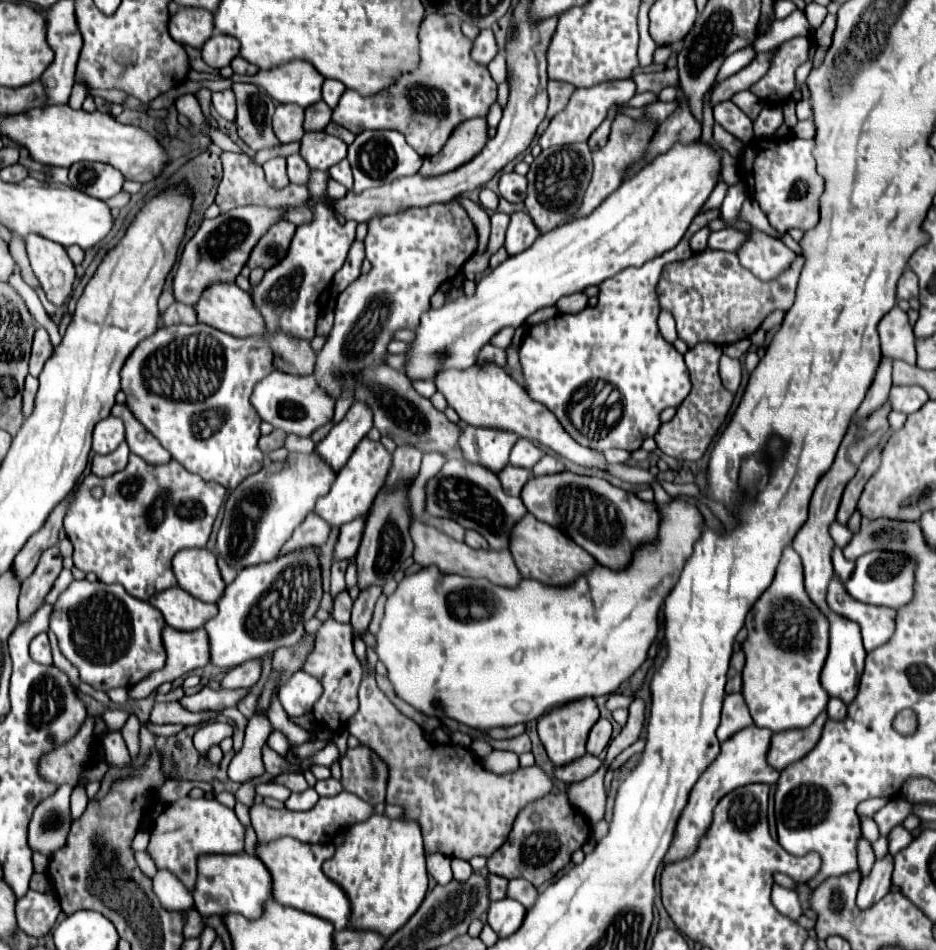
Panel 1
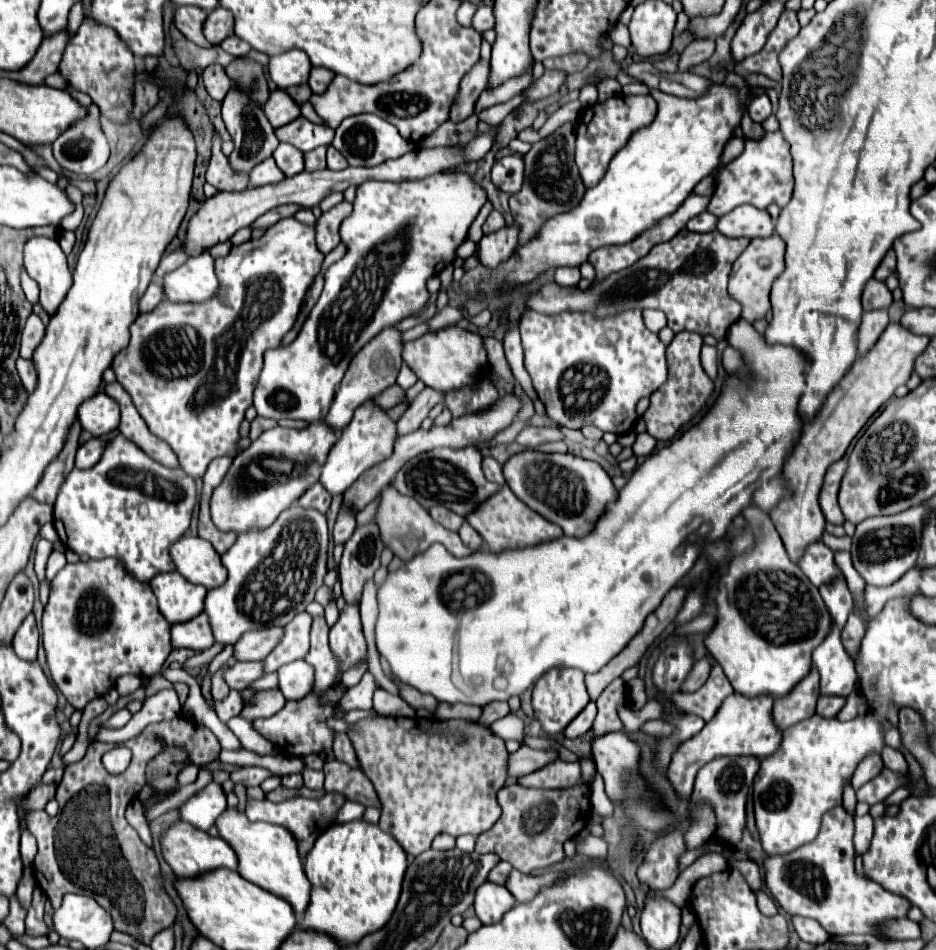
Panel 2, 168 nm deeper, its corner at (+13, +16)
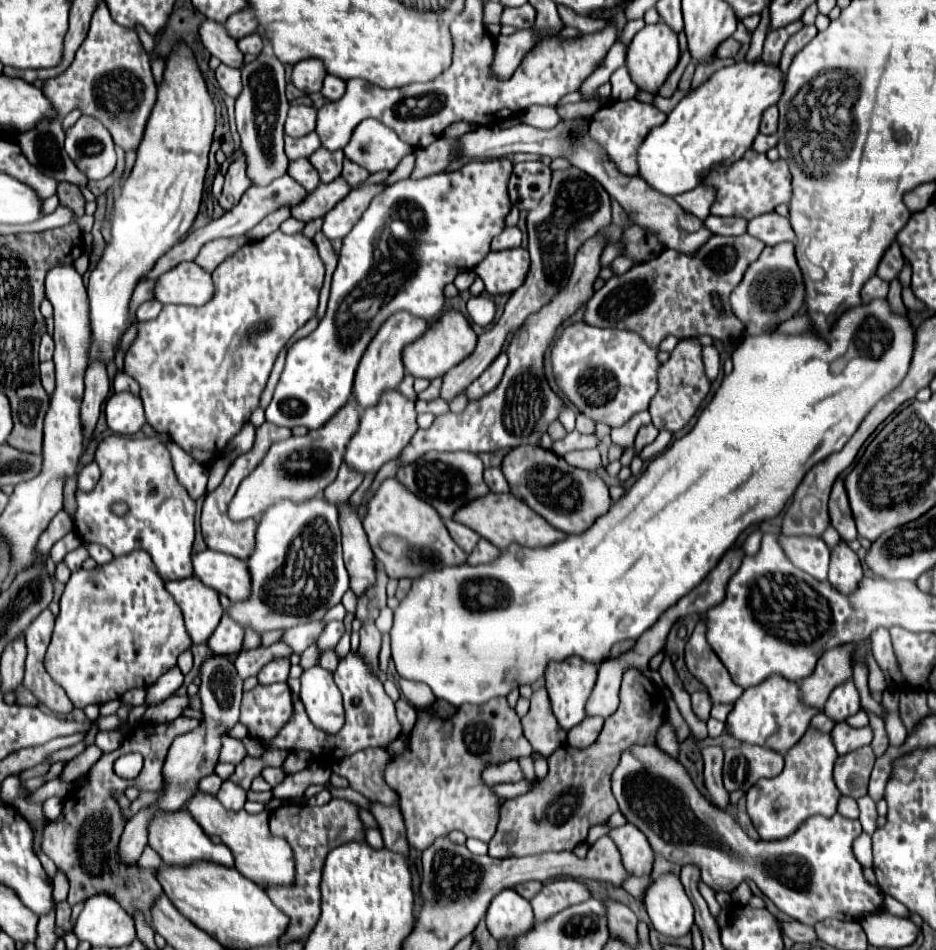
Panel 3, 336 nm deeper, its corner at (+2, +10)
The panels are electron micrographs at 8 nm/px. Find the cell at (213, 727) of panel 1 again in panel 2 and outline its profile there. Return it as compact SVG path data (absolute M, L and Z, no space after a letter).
M221 666L215 674L213 674L213 678L211 678L211 682L213 682L213 696L215 696L215 700L223 700L227 694L229 694L229 686L227 686L227 682L225 682L225 678L223 678L223 672L227 670L227 666Z

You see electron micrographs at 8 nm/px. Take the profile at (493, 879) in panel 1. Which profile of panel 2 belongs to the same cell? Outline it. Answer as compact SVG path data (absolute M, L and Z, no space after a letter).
M501 862L501 864L497 864L495 868L493 868L493 872L489 874L489 880L491 882L495 882L495 884L505 884L507 882L507 876L509 876L509 872L513 870L513 866L511 864L507 864L507 862Z

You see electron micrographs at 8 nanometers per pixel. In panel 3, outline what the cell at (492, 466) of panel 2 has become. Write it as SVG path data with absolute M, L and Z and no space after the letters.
M486 468L484 480L486 480L486 484L490 486L492 492L510 492L510 486L508 486L500 468Z

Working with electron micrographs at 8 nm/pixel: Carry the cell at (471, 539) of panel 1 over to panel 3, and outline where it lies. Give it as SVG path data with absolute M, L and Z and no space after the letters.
M480 538L480 542L476 544L476 550L472 550L472 554L468 556L468 564L472 564L472 566L476 566L476 564L488 564L498 554L500 554L500 550L494 544L490 544L488 540Z

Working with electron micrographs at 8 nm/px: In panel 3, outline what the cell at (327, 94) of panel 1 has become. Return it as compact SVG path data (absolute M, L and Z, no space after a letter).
M326 76L324 80L324 86L322 86L322 96L326 100L338 100L342 98L346 92L346 82L336 78L336 76Z

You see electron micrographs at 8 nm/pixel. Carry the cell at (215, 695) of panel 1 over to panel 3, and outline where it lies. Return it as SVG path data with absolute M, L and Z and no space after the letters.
M276 658L272 662L268 662L260 672L258 672L258 684L268 686L274 682L286 682L288 678L288 670L290 670L290 662L288 658Z

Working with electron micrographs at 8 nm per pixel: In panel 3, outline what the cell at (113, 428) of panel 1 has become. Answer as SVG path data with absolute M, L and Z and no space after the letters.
M126 392L112 394L106 402L106 422L108 428L116 434L130 436L140 432L142 424L146 422L142 400Z

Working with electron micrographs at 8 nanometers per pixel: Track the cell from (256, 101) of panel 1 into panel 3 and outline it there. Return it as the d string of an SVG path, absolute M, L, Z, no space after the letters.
M238 154L234 158L234 162L230 164L228 172L226 172L226 182L224 182L224 190L220 196L220 206L224 210L230 210L232 206L236 206L242 198L242 194L252 186L252 180L246 174L246 164L244 164L244 154Z

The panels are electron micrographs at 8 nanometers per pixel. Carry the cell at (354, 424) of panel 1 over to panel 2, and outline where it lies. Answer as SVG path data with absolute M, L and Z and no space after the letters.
M389 326L381 334L377 334L373 340L369 340L369 344L365 344L365 348L361 348L353 356L353 360L351 360L351 364L349 364L349 368L347 368L343 380L341 380L341 386L335 392L335 400L331 404L331 410L325 418L325 422L331 428L341 430L343 426L347 426L351 422L357 406L361 406L367 398L375 398L377 394L381 394L387 386L391 386L395 382L395 378L399 374L399 368L403 364L401 346L403 346L401 332L395 326Z

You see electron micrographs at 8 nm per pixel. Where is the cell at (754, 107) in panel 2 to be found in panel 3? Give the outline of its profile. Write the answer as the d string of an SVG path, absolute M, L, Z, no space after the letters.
M770 106L764 114L762 114L762 122L760 122L760 132L762 134L774 134L778 128L778 108Z

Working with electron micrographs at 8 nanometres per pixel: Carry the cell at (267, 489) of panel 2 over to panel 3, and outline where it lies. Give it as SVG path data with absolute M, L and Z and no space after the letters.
M350 400L334 418L330 418L328 426L310 430L306 436L290 436L288 440L272 444L264 460L238 486L238 492L228 506L228 516L234 522L242 522L248 518L260 518L268 506L274 506L280 500L306 502L308 498L320 496L324 488L336 480L346 444L358 430L358 420L358 406Z

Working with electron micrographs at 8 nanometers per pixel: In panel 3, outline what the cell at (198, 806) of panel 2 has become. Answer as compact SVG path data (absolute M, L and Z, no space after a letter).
M224 780L216 798L226 810L240 810L246 802L246 790L242 790L240 786L236 786L230 780Z

